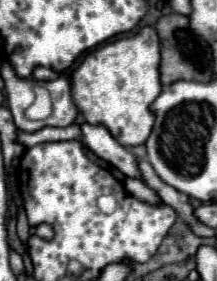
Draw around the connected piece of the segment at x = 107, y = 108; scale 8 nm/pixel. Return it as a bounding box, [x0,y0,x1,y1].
[70,26,162,146]

